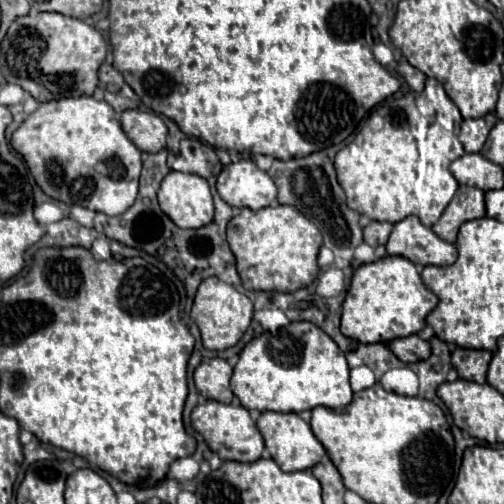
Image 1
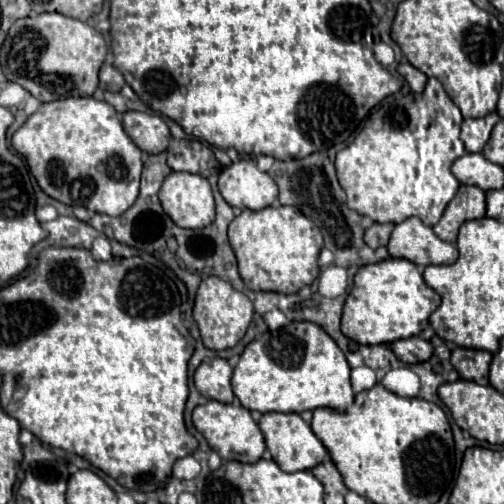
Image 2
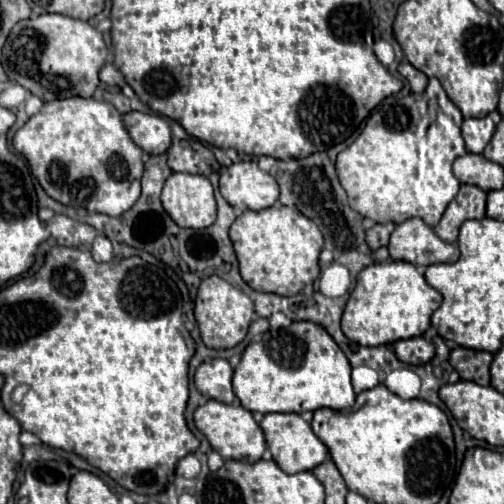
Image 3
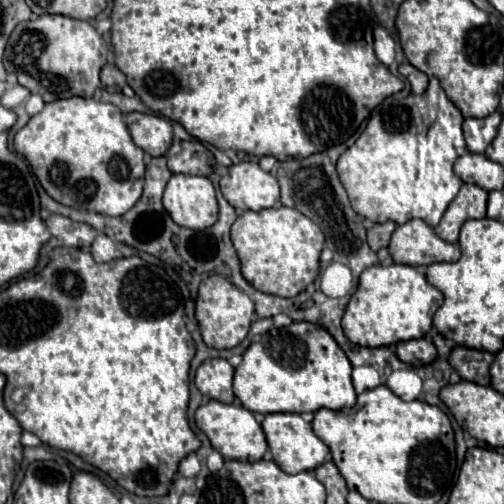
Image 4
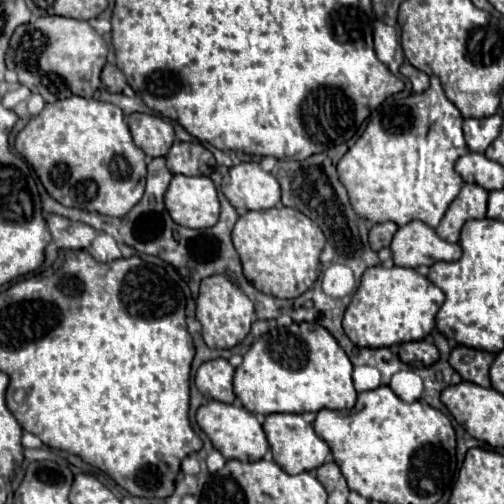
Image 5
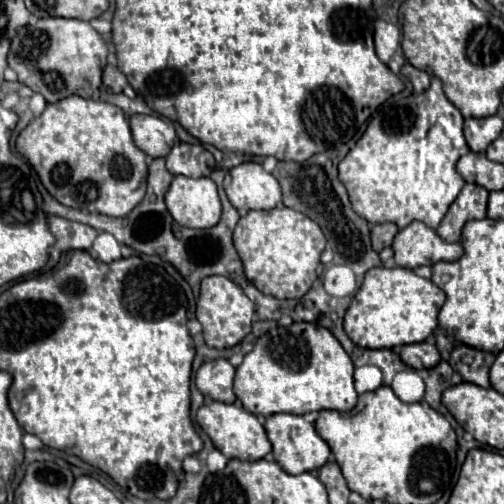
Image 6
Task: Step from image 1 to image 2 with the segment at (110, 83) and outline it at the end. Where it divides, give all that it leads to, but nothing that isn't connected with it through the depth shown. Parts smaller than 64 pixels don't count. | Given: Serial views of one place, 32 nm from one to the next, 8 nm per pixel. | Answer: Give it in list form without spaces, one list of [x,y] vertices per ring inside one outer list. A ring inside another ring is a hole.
[[[104,64],[100,68],[100,84],[102,84],[102,88],[106,88],[110,92],[120,92],[120,88],[126,82],[124,82],[124,76],[112,64]]]

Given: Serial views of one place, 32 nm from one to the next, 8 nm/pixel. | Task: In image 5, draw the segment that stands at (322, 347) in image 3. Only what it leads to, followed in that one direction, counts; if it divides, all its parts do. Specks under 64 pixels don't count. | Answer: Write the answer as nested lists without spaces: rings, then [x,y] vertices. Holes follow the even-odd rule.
[[[294,322],[288,332],[278,328],[274,334],[268,332],[256,340],[236,368],[234,394],[246,410],[264,416],[274,412],[304,414],[320,408],[350,410],[356,404],[352,362],[326,328],[310,322]]]

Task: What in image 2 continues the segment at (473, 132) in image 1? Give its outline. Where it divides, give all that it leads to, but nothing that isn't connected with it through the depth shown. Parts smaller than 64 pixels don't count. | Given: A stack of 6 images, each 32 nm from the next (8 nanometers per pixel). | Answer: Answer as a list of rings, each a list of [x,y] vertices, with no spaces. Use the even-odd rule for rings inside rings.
[[[496,112],[484,116],[484,118],[468,118],[462,122],[462,132],[460,132],[460,140],[466,146],[466,152],[482,152],[484,144],[490,138],[492,128],[496,126],[496,122],[500,120],[500,116]]]

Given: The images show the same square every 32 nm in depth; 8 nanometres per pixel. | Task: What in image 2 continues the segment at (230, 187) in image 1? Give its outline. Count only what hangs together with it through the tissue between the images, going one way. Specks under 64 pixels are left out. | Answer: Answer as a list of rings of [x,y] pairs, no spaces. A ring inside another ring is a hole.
[[[240,160],[240,162],[234,162],[228,168],[224,168],[220,172],[220,178],[218,178],[218,190],[220,190],[222,198],[232,208],[240,208],[240,210],[244,210],[244,208],[262,210],[262,208],[272,206],[272,202],[278,198],[278,186],[276,186],[276,182],[270,178],[268,172],[258,170],[258,166],[256,166],[254,160]]]

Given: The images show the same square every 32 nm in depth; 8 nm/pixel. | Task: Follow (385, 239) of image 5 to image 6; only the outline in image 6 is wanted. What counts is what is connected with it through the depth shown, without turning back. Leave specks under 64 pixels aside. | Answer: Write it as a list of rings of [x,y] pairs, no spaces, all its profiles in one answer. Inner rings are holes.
[[[384,222],[384,224],[374,224],[370,230],[370,240],[372,240],[372,248],[376,252],[380,252],[382,248],[390,246],[394,236],[398,232],[398,226],[392,222]]]

